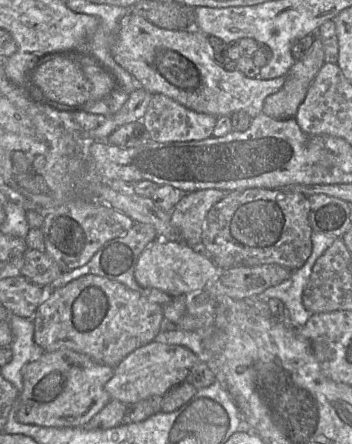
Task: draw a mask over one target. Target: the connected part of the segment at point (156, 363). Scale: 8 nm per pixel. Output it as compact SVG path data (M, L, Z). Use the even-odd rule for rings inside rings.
M151 342L131 352L115 368L114 375L106 383L105 389L111 399L127 405L134 404L150 396L164 396L170 389L186 381L191 368L199 357L190 349L172 344Z

